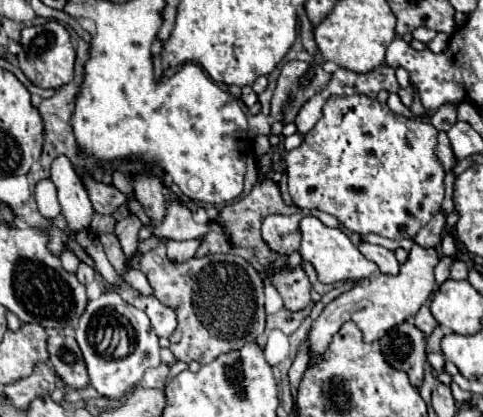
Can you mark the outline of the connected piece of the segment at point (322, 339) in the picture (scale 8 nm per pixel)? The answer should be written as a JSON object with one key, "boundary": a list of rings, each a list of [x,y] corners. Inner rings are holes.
{"boundary":[[[413,245],[413,249],[409,251],[407,263],[401,265],[399,275],[395,275],[395,277],[393,275],[379,275],[379,277],[373,277],[367,281],[361,281],[353,289],[349,289],[347,293],[333,299],[329,305],[325,305],[323,313],[313,321],[313,325],[309,329],[309,337],[307,337],[307,341],[309,341],[309,367],[317,363],[317,357],[321,357],[321,353],[325,353],[333,335],[347,321],[357,323],[357,327],[363,333],[363,341],[373,343],[373,341],[379,341],[389,329],[393,329],[401,321],[407,321],[409,317],[413,317],[421,309],[421,305],[431,297],[431,293],[435,289],[433,269],[437,263],[439,263],[439,257],[437,257],[435,249],[423,249],[419,245]]]}

